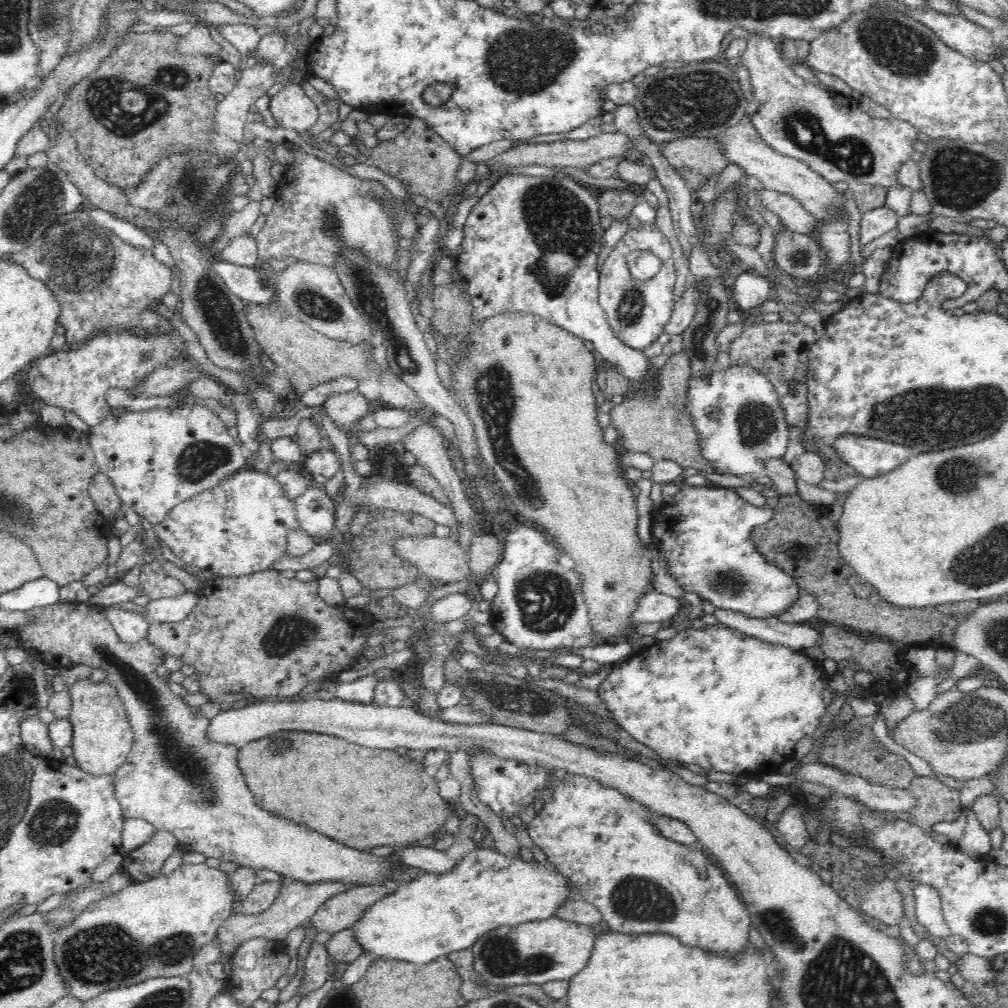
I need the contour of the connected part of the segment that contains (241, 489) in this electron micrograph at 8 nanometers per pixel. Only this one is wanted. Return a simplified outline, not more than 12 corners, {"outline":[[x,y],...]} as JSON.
{"outline":[[240,468],[154,525],[220,577],[268,569],[300,529],[276,477]]}

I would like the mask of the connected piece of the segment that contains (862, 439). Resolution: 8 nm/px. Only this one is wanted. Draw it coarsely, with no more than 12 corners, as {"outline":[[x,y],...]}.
{"outline":[[858,435],[832,444],[864,478],[882,476],[915,453]]}

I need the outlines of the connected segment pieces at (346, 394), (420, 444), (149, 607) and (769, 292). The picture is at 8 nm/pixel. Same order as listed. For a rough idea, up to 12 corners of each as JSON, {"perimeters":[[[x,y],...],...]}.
{"perimeters":[[[358,388],[331,392],[322,408],[338,429],[371,412]],[[430,422],[401,443],[444,487],[456,519],[453,529],[468,551],[474,538],[462,480],[447,452],[450,443]],[[200,593],[150,600],[142,613],[148,620],[180,622]],[[743,272],[730,294],[748,314],[773,297],[766,276]]]}

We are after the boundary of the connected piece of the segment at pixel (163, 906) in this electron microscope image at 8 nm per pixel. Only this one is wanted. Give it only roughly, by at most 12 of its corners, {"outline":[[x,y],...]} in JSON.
{"outline":[[206,863],[93,900],[54,930],[67,994],[187,980],[232,914]]}

